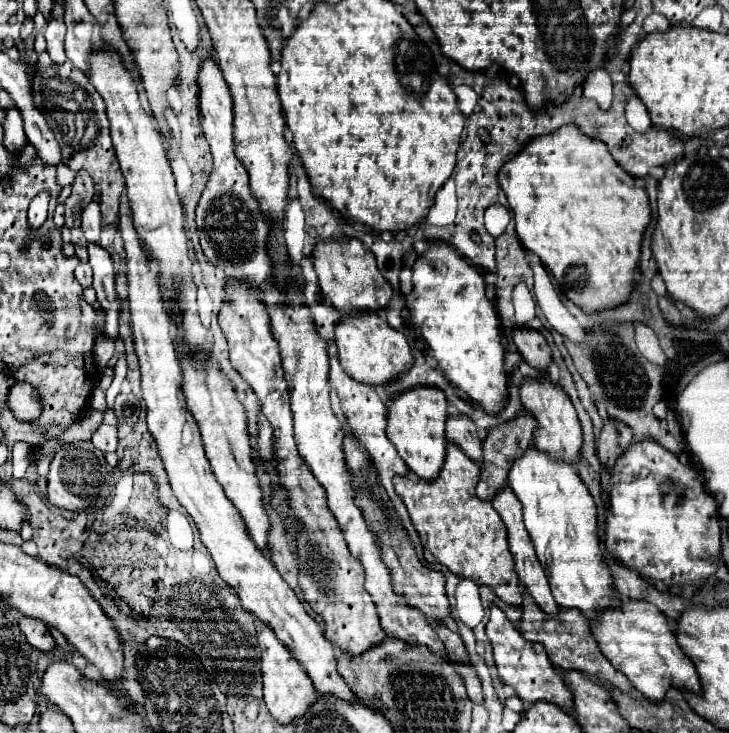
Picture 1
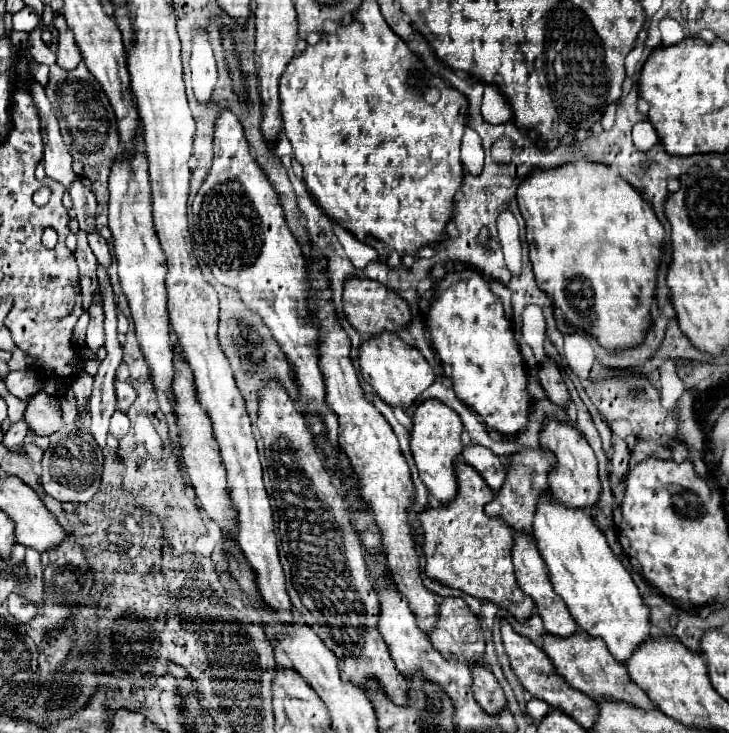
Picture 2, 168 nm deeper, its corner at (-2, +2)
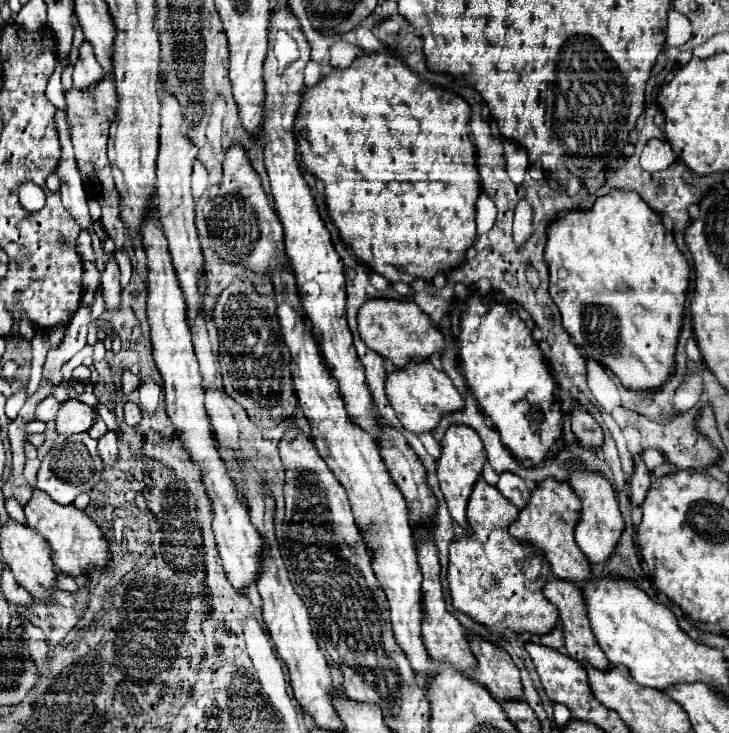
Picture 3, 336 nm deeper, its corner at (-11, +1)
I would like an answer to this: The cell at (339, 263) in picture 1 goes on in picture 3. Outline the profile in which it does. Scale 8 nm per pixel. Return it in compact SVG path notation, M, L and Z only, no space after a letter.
M371 298L357 314L361 340L383 358L389 358L393 366L403 366L409 360L427 360L433 352L443 352L443 334L433 326L429 316L411 300Z

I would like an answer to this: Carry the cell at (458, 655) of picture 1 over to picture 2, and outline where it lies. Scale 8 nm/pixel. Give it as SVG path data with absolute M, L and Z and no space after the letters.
M472 665L472 677L474 677L472 693L474 693L474 699L478 701L478 705L482 705L482 709L488 715L498 715L500 711L504 711L506 697L504 697L500 683L492 675L492 671L484 665Z

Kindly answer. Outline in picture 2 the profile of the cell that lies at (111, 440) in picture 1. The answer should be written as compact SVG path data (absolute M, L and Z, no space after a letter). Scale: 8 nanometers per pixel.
M116 411L116 413L112 415L112 421L110 421L110 433L112 433L116 439L122 439L122 437L128 433L128 429L130 429L130 421L128 421L126 413Z

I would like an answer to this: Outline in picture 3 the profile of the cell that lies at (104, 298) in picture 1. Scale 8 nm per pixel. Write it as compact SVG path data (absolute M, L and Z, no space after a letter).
M107 430L99 438L99 454L101 454L101 458L103 458L103 462L107 466L115 464L115 458L117 458L117 434L113 430Z

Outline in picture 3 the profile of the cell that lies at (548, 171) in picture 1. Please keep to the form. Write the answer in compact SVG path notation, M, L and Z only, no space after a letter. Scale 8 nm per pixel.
M613 188L609 194L597 198L591 208L577 206L573 210L567 210L565 214L559 214L555 220L549 222L549 226L547 226L547 244L545 244L545 262L549 266L549 294L551 294L553 302L559 306L559 312L561 312L561 318L563 318L563 326L569 332L569 336L573 338L573 342L579 346L581 356L593 358L599 364L607 366L613 374L619 376L619 380L627 388L633 388L633 390L659 388L669 378L669 374L673 372L675 346L677 346L681 320L683 320L685 294L687 294L687 288L689 288L689 266L687 266L687 260L679 252L677 244L673 242L673 234L665 230L665 226L661 222L661 216L653 208L649 208L649 204L637 192Z

